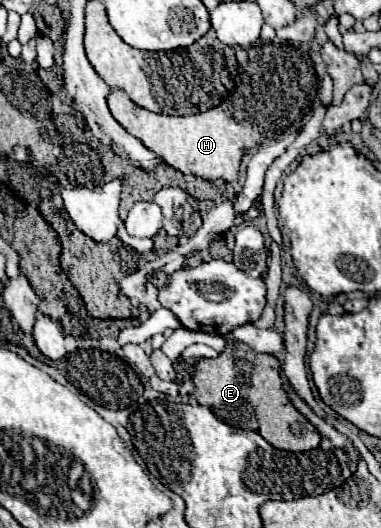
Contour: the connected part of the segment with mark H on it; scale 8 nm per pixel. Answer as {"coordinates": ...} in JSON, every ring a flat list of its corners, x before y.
{"coordinates":[[120,88,110,90,108,106,112,116,118,120,118,124,122,124,132,136,136,136,148,150,156,152,166,164,174,166,176,170,184,174,194,174,210,182,214,180,236,182,238,166,244,151,256,147,262,141,262,135,258,130,250,125,242,124,246,140,248,140,246,148,242,148,242,144,238,144,238,132,230,128,230,116,226,116,226,108,218,108,218,106,200,114,192,114,192,116,154,114,136,106]]}

